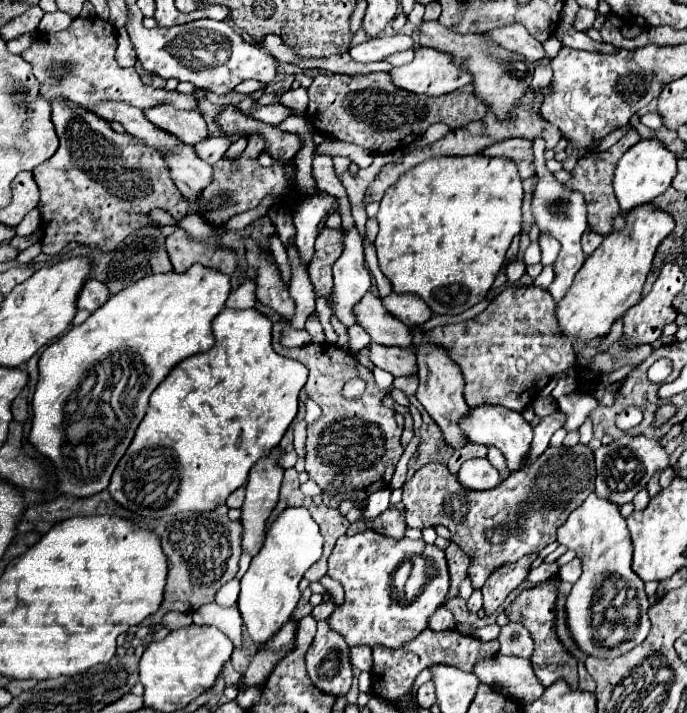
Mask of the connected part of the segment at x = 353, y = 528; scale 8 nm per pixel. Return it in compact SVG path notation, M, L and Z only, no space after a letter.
M390 507L390 509L386 509L382 515L378 515L374 519L358 519L358 521L354 521L350 525L346 535L354 535L354 533L360 533L364 529L376 529L382 535L388 535L388 537L394 537L394 539L402 539L404 531L406 531L404 511L400 511L396 507Z

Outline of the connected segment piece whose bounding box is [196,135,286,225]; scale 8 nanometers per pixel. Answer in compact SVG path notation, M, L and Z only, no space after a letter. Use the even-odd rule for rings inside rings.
M254 135L248 139L248 147L238 159L238 163L230 165L226 161L218 161L214 165L214 183L204 189L204 193L198 199L198 213L202 213L210 223L226 223L232 215L244 213L248 209L254 209L264 195L280 195L286 187L286 177L282 163L274 163L272 167L262 167L258 163L258 155L262 151L262 137Z

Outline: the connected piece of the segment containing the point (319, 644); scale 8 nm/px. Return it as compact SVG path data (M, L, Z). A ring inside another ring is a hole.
M318 621L318 633L306 653L306 667L312 683L336 697L346 695L352 685L352 663L348 663L348 643L328 627L328 621Z

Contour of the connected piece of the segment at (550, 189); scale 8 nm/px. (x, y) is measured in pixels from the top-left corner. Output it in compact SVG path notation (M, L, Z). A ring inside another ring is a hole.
M534 139L534 157L536 157L536 175L538 175L538 183L532 195L532 215L534 221L540 229L540 233L548 233L550 237L558 239L562 243L560 255L554 263L554 283L548 287L548 293L554 297L554 301L560 301L564 297L564 293L570 289L570 285L574 283L576 273L580 271L582 263L584 263L584 253L580 247L580 237L582 233L588 229L588 211L586 211L586 203L584 203L584 195L580 195L578 191L572 191L566 187L566 183L560 183L546 167L546 159L544 159L544 141L542 139Z

